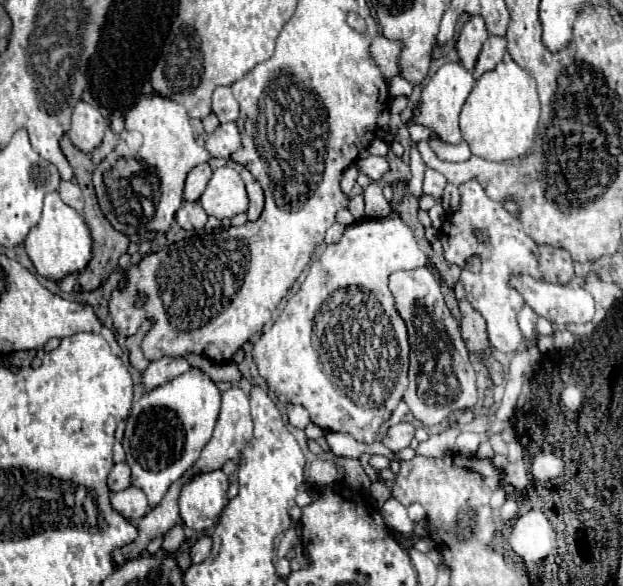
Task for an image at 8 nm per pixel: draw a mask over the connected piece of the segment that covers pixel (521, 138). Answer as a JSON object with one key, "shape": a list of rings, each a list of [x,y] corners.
{"shape":[[[503,60],[495,66],[495,70],[491,70],[489,74],[483,74],[473,84],[473,90],[471,90],[467,102],[461,110],[461,134],[475,156],[481,156],[481,158],[491,160],[491,162],[503,162],[503,160],[519,158],[519,156],[529,154],[529,150],[533,146],[539,114],[541,114],[541,108],[539,108],[535,78],[525,68],[521,68],[517,62]]]}

